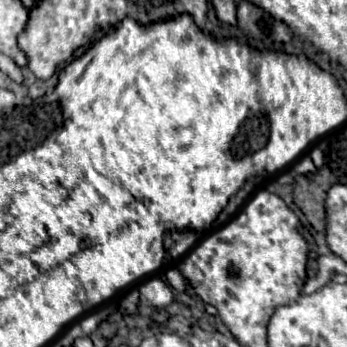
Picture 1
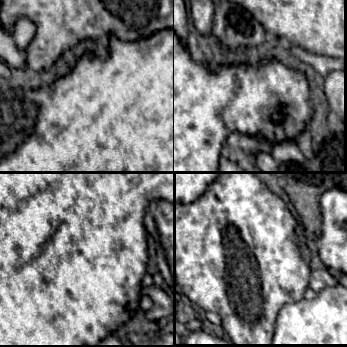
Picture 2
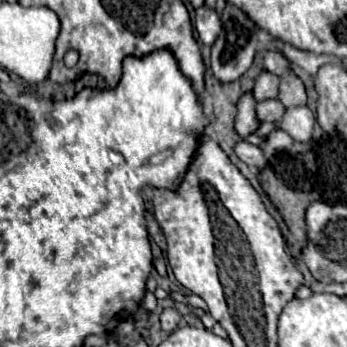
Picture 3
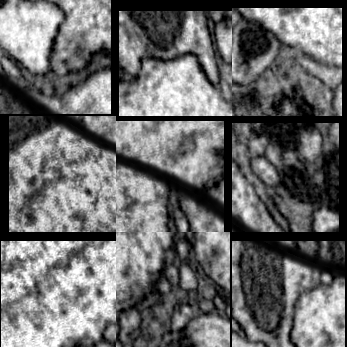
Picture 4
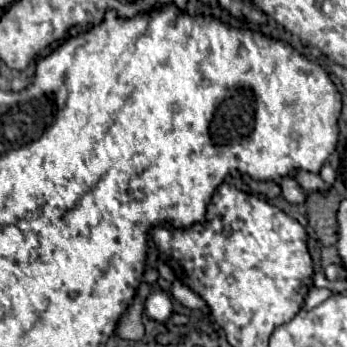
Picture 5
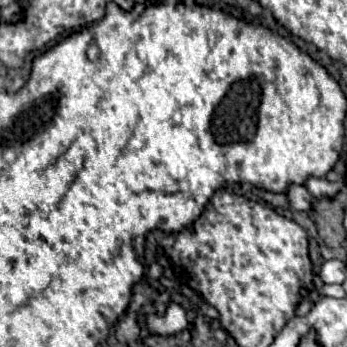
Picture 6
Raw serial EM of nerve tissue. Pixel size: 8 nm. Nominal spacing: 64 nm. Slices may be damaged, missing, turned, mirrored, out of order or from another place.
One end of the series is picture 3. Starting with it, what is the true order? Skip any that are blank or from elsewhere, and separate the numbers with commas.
3, 4, 2, 1, 5, 6

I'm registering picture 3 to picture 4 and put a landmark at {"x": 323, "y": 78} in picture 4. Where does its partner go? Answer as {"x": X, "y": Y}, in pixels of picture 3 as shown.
{"x": 310, "y": 66}

